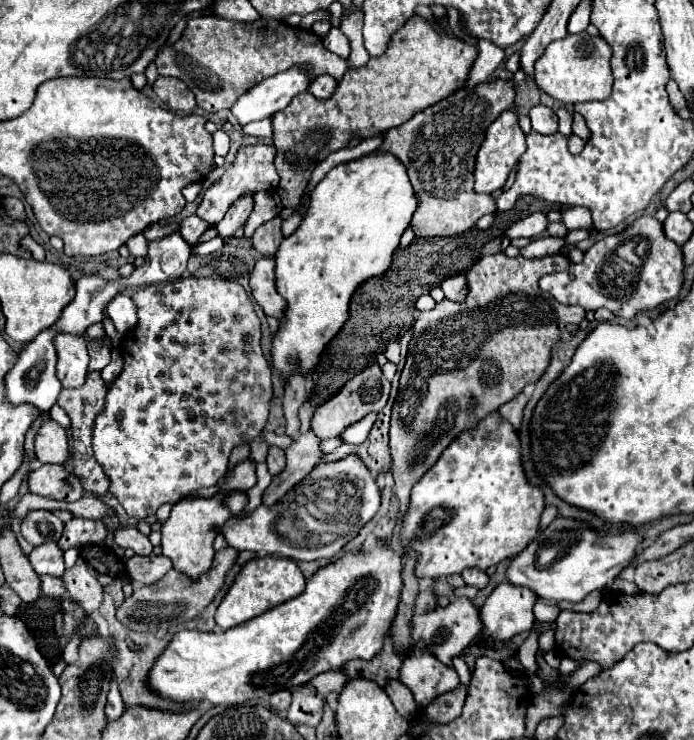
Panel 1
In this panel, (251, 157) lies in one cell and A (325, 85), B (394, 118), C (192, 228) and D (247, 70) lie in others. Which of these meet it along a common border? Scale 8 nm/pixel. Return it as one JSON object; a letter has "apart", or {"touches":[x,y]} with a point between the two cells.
{"A":"apart","B":{"touches":[275,167]},"C":{"touches":[202,219]},"D":"apart"}

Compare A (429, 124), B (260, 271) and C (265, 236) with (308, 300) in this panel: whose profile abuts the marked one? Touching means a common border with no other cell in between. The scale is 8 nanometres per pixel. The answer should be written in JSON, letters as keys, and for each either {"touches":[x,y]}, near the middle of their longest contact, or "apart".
{"A":{"touches":[409,180]},"B":{"touches":[278,291]},"C":{"touches":[278,247]}}

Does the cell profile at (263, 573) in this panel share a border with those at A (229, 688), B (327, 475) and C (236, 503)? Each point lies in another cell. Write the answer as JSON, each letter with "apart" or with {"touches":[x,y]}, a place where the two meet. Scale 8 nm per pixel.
{"A":{"touches":[265,612]},"B":{"touches":[278,555]},"C":"apart"}

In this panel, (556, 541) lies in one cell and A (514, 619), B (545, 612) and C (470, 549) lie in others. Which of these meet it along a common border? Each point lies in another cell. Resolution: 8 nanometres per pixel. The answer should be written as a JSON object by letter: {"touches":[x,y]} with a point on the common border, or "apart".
{"A":{"touches":[523,588]},"B":{"touches":[547,601]},"C":{"touches":[526,545]}}

